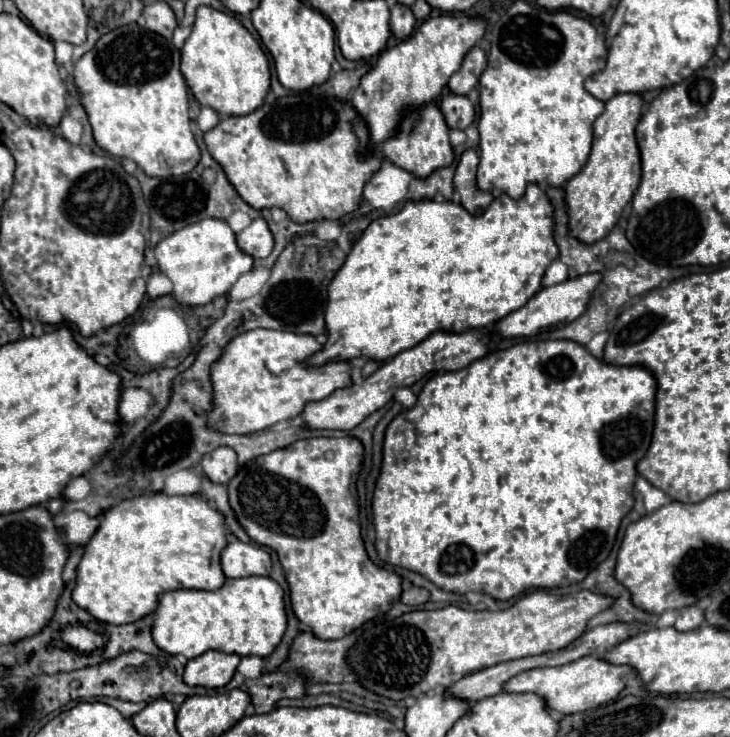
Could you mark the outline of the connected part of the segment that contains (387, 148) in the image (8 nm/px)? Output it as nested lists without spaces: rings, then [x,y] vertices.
[[[425,104],[421,108],[415,108],[405,114],[397,134],[387,138],[381,144],[381,152],[387,160],[391,160],[395,166],[401,166],[403,170],[409,170],[417,178],[427,178],[433,170],[449,166],[453,162],[453,148],[449,144],[449,128],[445,124],[445,118],[441,110],[435,104]]]

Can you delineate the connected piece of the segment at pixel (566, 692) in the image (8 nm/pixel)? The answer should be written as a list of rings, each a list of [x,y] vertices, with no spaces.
[[[579,658],[577,662],[569,662],[565,666],[555,668],[533,668],[527,672],[521,672],[509,682],[505,682],[503,692],[533,692],[545,700],[547,710],[555,710],[559,714],[575,714],[593,710],[599,704],[607,704],[619,696],[619,692],[625,688],[629,680],[637,678],[635,670],[629,666],[615,666],[601,658]]]

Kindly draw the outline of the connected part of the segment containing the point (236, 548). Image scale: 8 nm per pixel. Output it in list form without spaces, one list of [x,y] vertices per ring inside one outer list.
[[[235,540],[221,552],[221,568],[227,578],[269,576],[271,556],[263,548]]]

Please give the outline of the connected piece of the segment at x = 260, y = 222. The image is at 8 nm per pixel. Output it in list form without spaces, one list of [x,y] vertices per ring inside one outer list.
[[[263,218],[253,220],[245,230],[237,232],[237,246],[251,258],[267,258],[273,250],[273,234]]]

